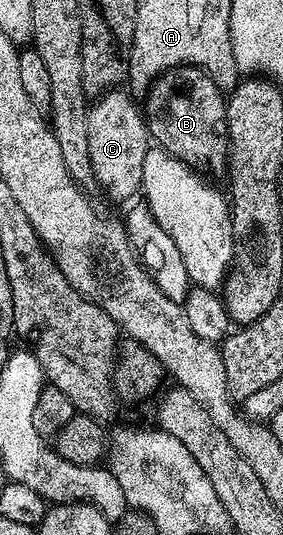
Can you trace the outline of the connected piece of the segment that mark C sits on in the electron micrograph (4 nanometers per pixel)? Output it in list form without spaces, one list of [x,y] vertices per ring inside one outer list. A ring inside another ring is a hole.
[[[117,87],[101,93],[88,106],[88,138],[90,139],[89,159],[92,168],[92,181],[100,184],[116,201],[131,202],[132,196],[142,189],[142,167],[146,163],[146,155],[150,148],[150,136],[145,114],[141,106],[135,105],[133,94]]]

